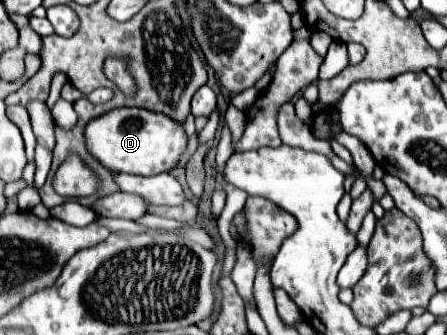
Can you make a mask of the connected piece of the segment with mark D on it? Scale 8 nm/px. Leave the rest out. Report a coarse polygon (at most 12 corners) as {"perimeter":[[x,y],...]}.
{"perimeter":[[139,107],[87,123],[113,173],[157,175],[185,151],[183,125]]}

